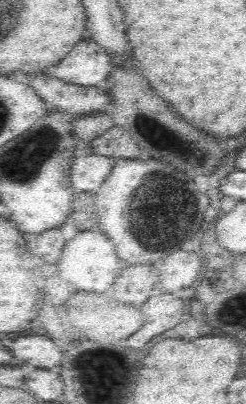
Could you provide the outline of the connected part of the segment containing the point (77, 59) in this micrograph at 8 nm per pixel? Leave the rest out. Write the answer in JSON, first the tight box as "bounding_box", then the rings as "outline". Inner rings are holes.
{"bounding_box":[46,36,112,87],"outline":[[[86,36],[46,74],[49,78],[56,78],[67,84],[97,87],[97,84],[109,78],[112,69],[109,54]]]}

